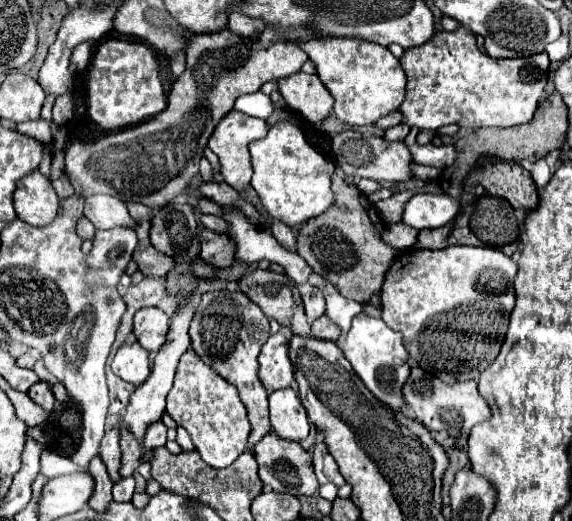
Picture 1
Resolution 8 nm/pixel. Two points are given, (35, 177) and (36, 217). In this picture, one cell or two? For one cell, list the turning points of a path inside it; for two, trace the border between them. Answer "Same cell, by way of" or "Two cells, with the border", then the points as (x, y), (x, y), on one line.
Same cell, by way of (38, 203), (28, 217)

